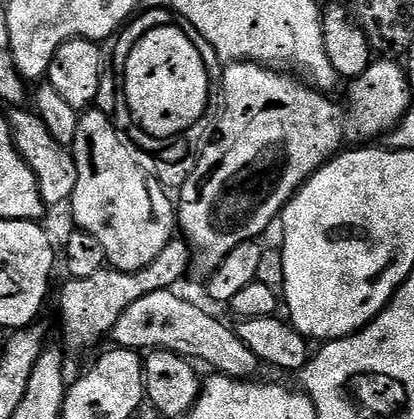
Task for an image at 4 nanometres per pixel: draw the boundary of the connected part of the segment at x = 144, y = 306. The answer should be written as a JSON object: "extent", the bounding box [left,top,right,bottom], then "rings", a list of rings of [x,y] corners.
{"extent":[113,290,261,378],"rings":[[[175,290],[154,292],[130,304],[115,324],[113,338],[120,348],[162,350],[175,352],[195,362],[200,360],[201,363],[208,364],[211,370],[224,376],[251,378],[261,368],[261,361],[255,357],[253,350],[249,350],[249,346],[245,346],[245,342],[241,342],[234,327],[226,328],[205,309],[182,300]]]}

